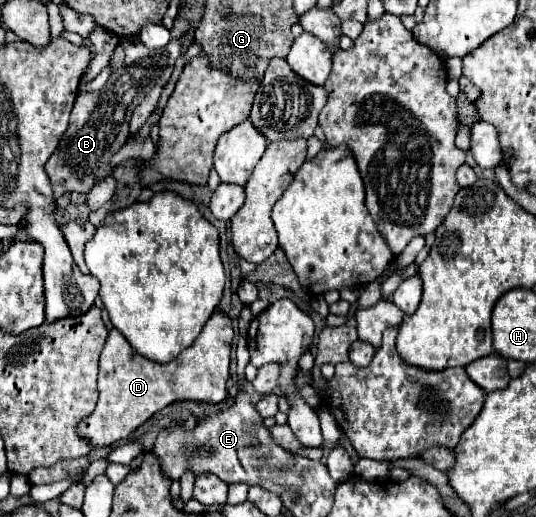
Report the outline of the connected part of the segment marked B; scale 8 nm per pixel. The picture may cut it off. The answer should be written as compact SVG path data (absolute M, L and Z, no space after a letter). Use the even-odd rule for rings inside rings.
M188 33L182 39L172 39L162 49L148 49L142 45L138 37L124 39L122 43L126 51L124 65L110 75L108 83L100 91L78 93L66 137L62 137L56 153L46 163L46 173L50 177L56 199L66 191L88 193L94 183L102 181L102 177L108 171L110 157L124 145L128 137L132 109L142 101L142 97L152 87L156 85L164 87L168 83L174 69L174 61L182 51L186 51L192 45L192 41L194 33Z

